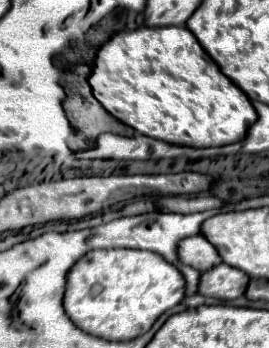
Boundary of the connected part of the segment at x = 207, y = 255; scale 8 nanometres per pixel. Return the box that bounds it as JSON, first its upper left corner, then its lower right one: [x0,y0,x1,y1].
[178,236,222,272]

